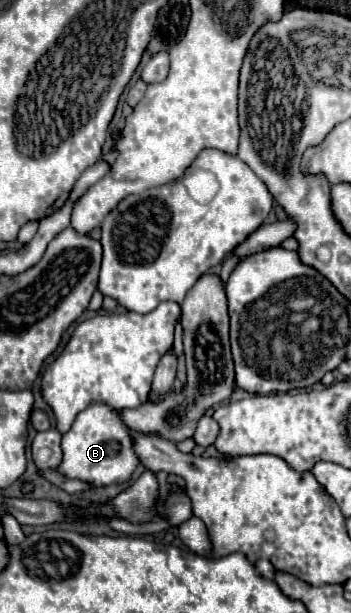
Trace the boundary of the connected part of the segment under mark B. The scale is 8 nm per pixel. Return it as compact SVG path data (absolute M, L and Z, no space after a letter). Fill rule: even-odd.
M99 402L91 404L89 408L77 414L71 430L61 436L63 460L57 470L67 478L87 482L95 488L109 486L109 484L123 484L131 478L133 470L139 464L139 458L133 452L131 434L133 432L119 420L115 408Z

